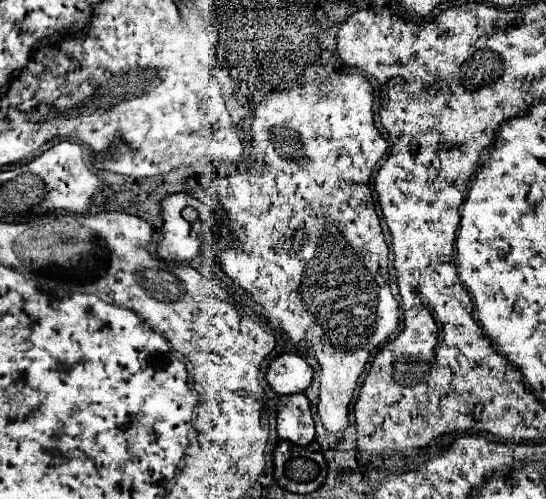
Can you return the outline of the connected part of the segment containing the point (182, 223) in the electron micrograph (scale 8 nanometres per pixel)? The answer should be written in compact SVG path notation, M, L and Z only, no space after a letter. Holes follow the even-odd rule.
M174 193L174 195L168 195L166 199L162 199L160 203L160 213L162 213L162 235L158 239L158 245L156 245L156 253L162 257L162 259L170 259L170 261L190 261L194 259L196 255L200 255L200 245L202 245L202 235L204 233L212 233L212 227L214 227L214 237L218 235L218 225L214 225L214 217L210 215L210 209L208 205L204 205L202 201L190 197L190 195L184 195L184 193ZM184 207L194 207L198 213L200 213L200 219L196 223L190 223L182 217L182 209Z

